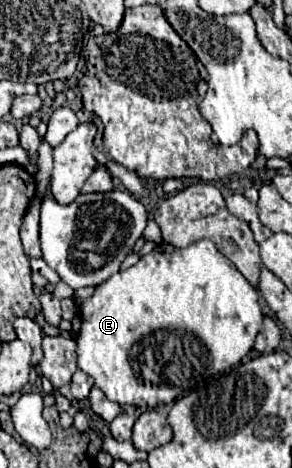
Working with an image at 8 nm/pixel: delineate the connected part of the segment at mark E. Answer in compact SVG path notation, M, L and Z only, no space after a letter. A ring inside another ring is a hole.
M209 239L177 249L169 243L157 245L127 271L115 273L101 283L93 297L81 303L81 329L77 335L77 367L93 377L107 399L133 405L139 411L169 405L189 393L201 379L223 373L237 365L263 329L263 311L257 289L219 253Z

